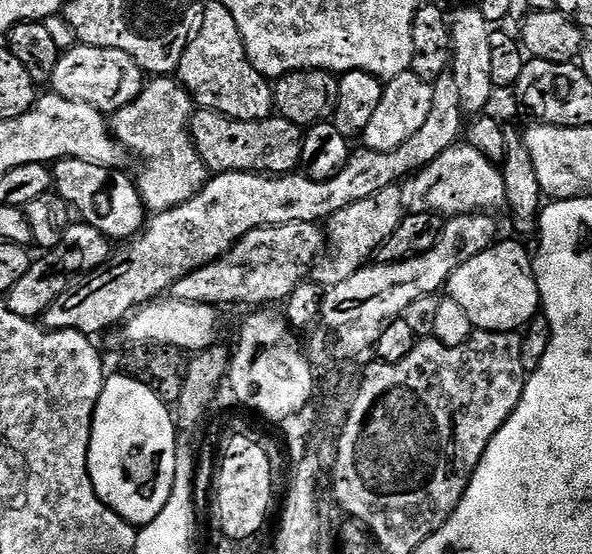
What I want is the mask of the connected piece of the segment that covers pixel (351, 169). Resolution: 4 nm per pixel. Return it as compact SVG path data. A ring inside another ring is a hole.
M447 71L441 73L433 82L434 98L432 99L432 111L428 120L424 122L420 131L400 143L400 147L385 153L379 149L367 149L358 147L351 152L348 163L334 177L326 181L313 181L301 171L271 175L269 173L219 173L211 176L201 193L197 193L188 203L180 203L180 207L172 207L163 213L153 214L147 220L141 233L133 239L127 240L121 247L111 252L106 262L85 274L79 285L71 284L55 299L40 321L48 329L71 329L87 335L102 333L105 329L113 327L117 321L123 322L131 316L132 311L139 307L161 298L163 294L184 275L188 275L193 269L204 267L212 263L217 257L222 257L234 246L248 231L262 229L266 225L283 225L284 223L322 223L338 211L342 211L350 204L359 203L362 199L368 199L377 193L383 193L385 189L397 186L397 181L405 182L407 178L422 169L436 159L436 155L442 155L452 146L459 144L464 133L464 114L460 107L460 95L456 88L456 79Z

